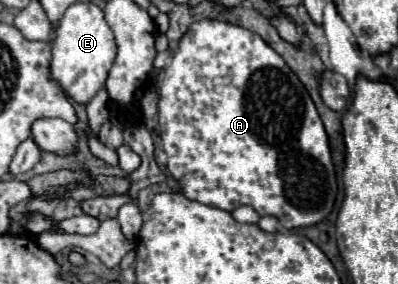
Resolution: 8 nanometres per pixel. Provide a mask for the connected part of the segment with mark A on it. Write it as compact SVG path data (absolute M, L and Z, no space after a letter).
M198 21L192 23L188 33L180 39L178 49L174 53L172 63L164 69L164 79L160 85L160 103L158 103L158 129L160 129L160 139L162 147L168 155L168 171L170 175L178 181L180 191L184 197L218 207L222 211L234 211L240 205L250 205L258 215L270 215L280 221L282 227L294 229L294 227L308 227L318 221L322 221L334 207L336 199L336 173L330 157L330 147L328 147L328 135L324 131L324 125L318 117L318 111L304 89L304 85L294 77L290 67L284 63L284 59L256 33L226 23L226 21Z

